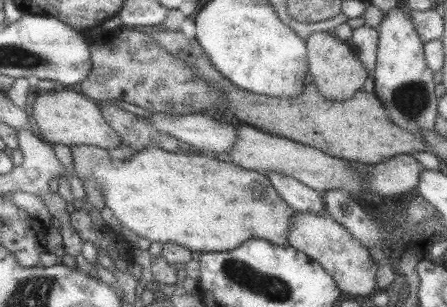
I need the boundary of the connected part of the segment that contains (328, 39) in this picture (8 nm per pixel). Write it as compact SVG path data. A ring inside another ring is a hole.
M319 31L305 40L305 48L308 61L307 73L310 73L312 83L323 99L349 100L357 90L362 89L369 73L348 43L336 39L332 34Z

